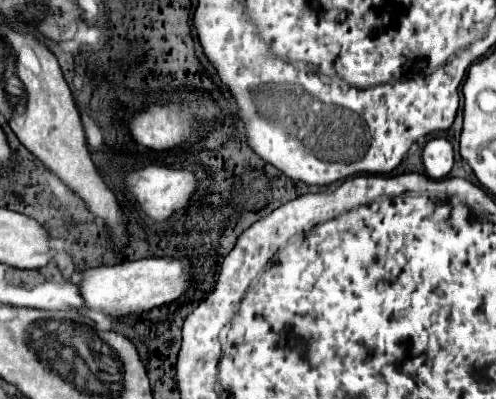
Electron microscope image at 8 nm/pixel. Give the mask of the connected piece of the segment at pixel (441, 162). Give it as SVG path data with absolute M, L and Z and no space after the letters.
M432 138L422 152L422 162L426 168L426 174L434 180L446 178L454 164L454 148L444 138Z

